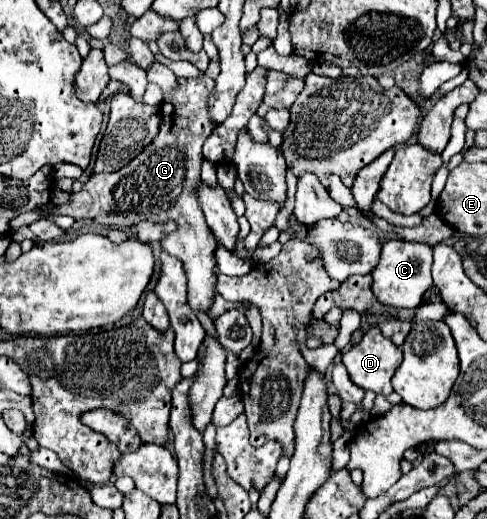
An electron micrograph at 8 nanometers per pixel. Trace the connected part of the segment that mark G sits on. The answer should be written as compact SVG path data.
M195 77L195 79L179 79L179 89L173 91L163 99L161 113L163 113L163 125L159 135L153 139L151 145L147 145L129 165L115 173L99 173L93 175L79 193L73 193L71 201L65 205L57 205L53 209L53 215L71 215L73 219L97 219L105 227L119 227L127 229L135 225L135 221L153 221L153 223L165 223L167 219L175 219L179 223L179 229L173 235L167 235L161 239L161 247L165 253L181 259L183 269L187 273L187 297L189 307L193 313L209 313L213 305L213 289L217 285L217 261L215 259L215 237L209 231L205 217L201 213L195 187L199 183L199 169L201 169L201 147L205 139L213 131L213 123L209 117L209 93L213 89L213 79L209 77Z

